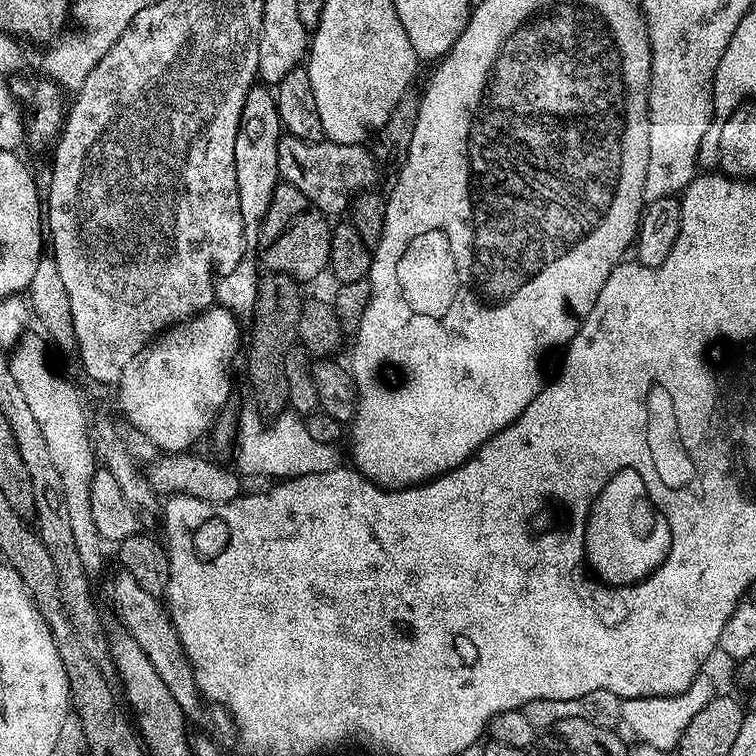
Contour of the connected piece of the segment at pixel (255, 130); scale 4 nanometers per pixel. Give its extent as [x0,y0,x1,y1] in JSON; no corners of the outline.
[234,87,282,225]

